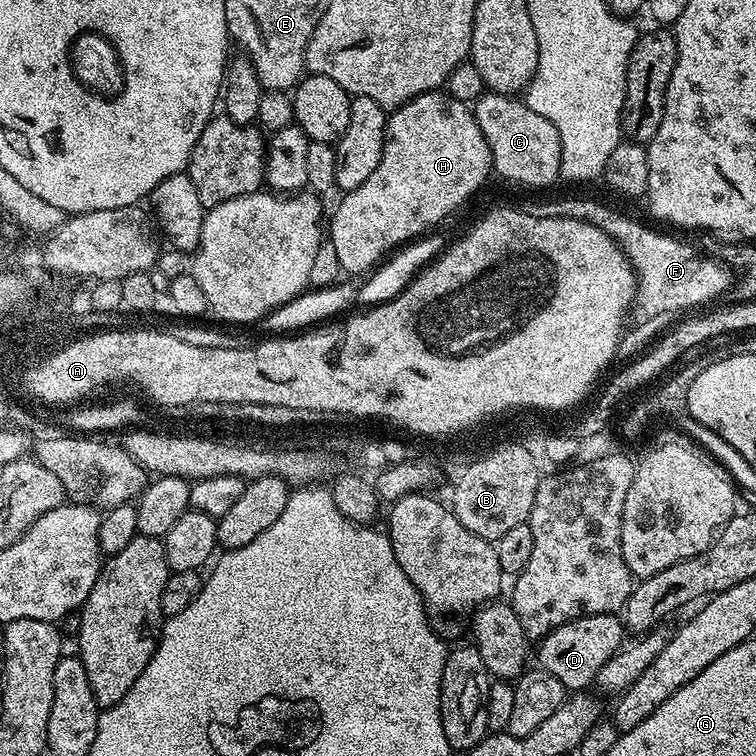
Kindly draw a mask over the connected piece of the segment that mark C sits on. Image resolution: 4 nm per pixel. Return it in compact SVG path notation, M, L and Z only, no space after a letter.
M485 91L474 105L476 121L490 146L495 175L521 184L524 188L548 188L561 179L562 142L554 122L546 122L542 114L534 114L523 99Z

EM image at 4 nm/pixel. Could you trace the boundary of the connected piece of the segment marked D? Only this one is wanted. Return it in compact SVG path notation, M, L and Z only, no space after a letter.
M603 612L579 616L576 620L566 622L552 629L539 641L540 664L543 671L554 674L558 682L572 694L580 694L591 689L598 678L598 670L614 658L614 654L625 647L626 625L619 615Z

